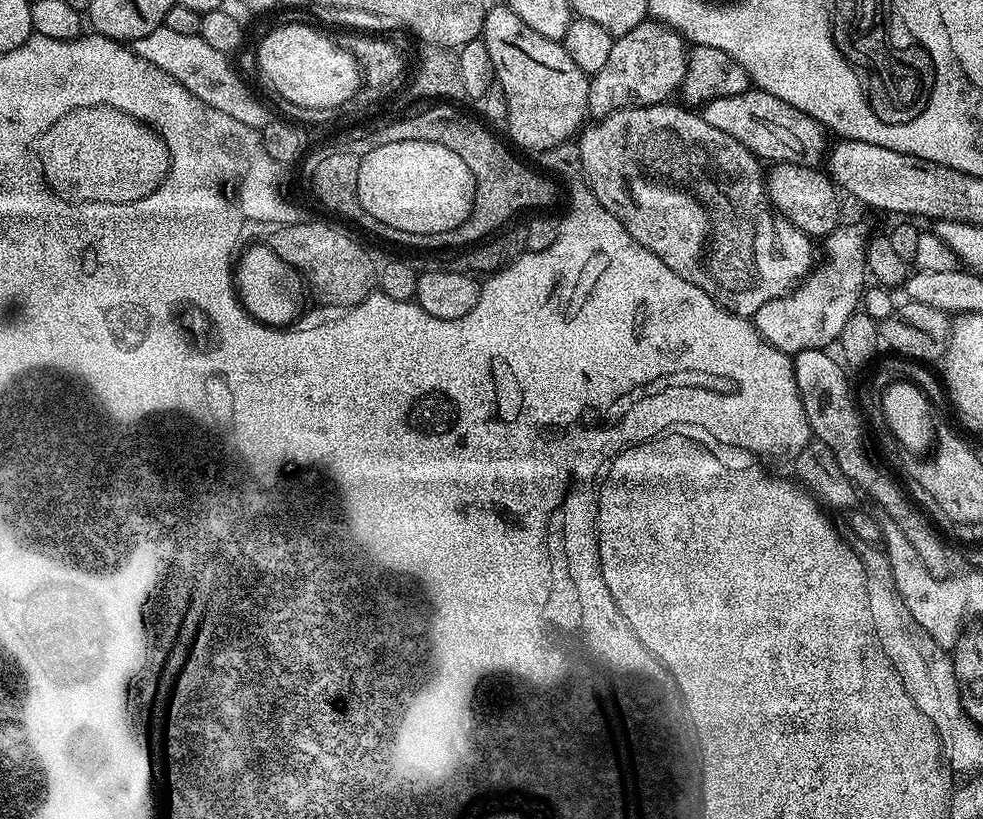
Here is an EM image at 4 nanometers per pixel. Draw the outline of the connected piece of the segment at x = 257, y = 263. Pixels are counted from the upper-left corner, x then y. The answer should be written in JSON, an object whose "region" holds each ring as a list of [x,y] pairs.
{"region":[[[257,242],[253,248],[248,248],[244,253],[242,252],[239,253],[238,259],[234,264],[234,287],[237,296],[240,297],[240,305],[251,316],[256,317],[256,321],[260,324],[268,324],[270,320],[268,315],[276,316],[284,307],[288,307],[288,313],[285,316],[280,316],[277,320],[274,320],[275,327],[288,328],[295,325],[297,323],[296,315],[300,312],[300,303],[304,300],[303,294],[300,293],[300,288],[302,289],[302,277],[300,273],[290,267],[285,260],[278,258],[278,254],[274,254],[274,250],[270,250],[267,244],[263,242]]]}

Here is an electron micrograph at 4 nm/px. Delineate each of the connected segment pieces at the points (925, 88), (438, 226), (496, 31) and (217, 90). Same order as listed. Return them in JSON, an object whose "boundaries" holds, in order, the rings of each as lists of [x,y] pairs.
{"boundaries":[[[[865,50],[862,54],[854,54],[850,57],[850,63],[856,70],[868,68],[871,70],[870,86],[866,89],[868,105],[874,110],[874,114],[885,124],[909,124],[910,121],[930,102],[930,90],[933,89],[933,69],[928,68],[930,56],[924,56],[924,52],[909,50],[902,54],[893,52]]],[[[386,142],[365,156],[364,168],[358,174],[358,194],[364,199],[364,205],[370,206],[370,211],[379,214],[380,219],[393,222],[396,230],[409,234],[442,234],[454,230],[454,225],[470,214],[475,179],[462,158],[445,146],[438,146],[438,142]]],[[[504,2],[497,3],[496,7],[490,10],[490,14],[486,14],[482,39],[486,42],[486,50],[490,50],[490,62],[492,63],[495,83],[500,84],[506,94],[506,102],[508,103],[508,123],[506,125],[506,131],[508,131],[509,138],[513,140],[511,143],[515,145],[517,149],[525,148],[528,152],[539,154],[547,150],[547,148],[553,148],[555,144],[571,141],[573,137],[581,131],[582,125],[585,123],[583,120],[586,120],[588,116],[588,81],[590,76],[589,73],[578,70],[577,64],[570,59],[570,54],[566,54],[563,43],[559,40],[542,38],[542,34],[538,34],[538,30],[530,30],[530,26],[526,26],[526,22],[522,22],[522,18],[518,18],[518,14],[514,14],[514,10],[510,10],[507,3]]],[[[161,25],[145,38],[133,41],[132,49],[144,60],[162,69],[170,79],[190,90],[192,96],[199,98],[200,103],[214,106],[216,112],[230,114],[230,118],[239,122],[241,128],[260,130],[270,120],[270,114],[252,97],[251,90],[232,69],[231,57],[225,52],[212,49],[200,35],[182,35]]]]}

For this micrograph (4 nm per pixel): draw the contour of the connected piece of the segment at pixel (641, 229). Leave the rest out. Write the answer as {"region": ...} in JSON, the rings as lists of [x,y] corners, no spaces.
{"region":[[[665,102],[645,108],[623,108],[593,123],[596,124],[593,128],[585,127],[578,136],[582,175],[588,181],[588,186],[598,198],[598,202],[602,202],[602,206],[606,206],[606,210],[610,210],[610,214],[614,214],[614,218],[618,218],[618,222],[622,222],[622,226],[626,226],[630,235],[642,246],[646,246],[646,250],[650,250],[655,256],[662,258],[664,265],[670,270],[674,270],[674,274],[678,274],[682,278],[686,278],[686,282],[698,286],[698,290],[706,293],[727,312],[745,318],[755,317],[756,311],[762,306],[766,306],[766,302],[785,295],[789,289],[799,284],[812,271],[814,267],[813,241],[802,229],[794,227],[789,220],[774,211],[772,201],[768,198],[766,180],[762,172],[760,176],[761,161],[753,152],[746,150],[746,146],[742,146],[742,142],[738,142],[738,138],[730,138],[730,134],[722,134],[722,130],[710,126],[710,122],[706,122],[699,111],[689,110],[679,103],[677,103],[678,105],[672,103]]]}

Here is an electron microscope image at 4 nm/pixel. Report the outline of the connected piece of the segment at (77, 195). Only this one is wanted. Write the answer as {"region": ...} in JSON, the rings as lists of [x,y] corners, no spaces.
{"region":[[[91,107],[66,114],[34,140],[34,159],[56,196],[72,204],[129,204],[136,200],[136,168],[144,160],[144,144],[164,141],[142,120],[111,107]]]}

